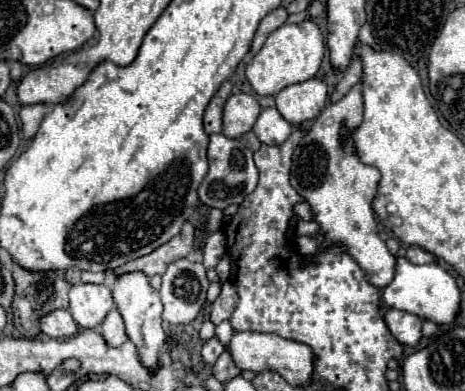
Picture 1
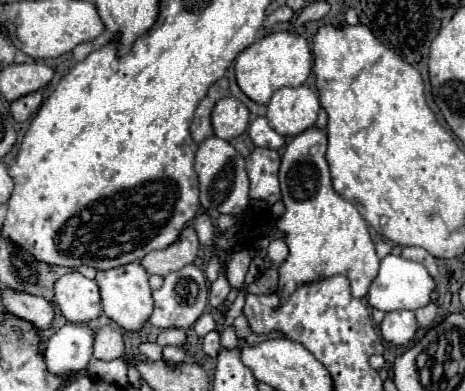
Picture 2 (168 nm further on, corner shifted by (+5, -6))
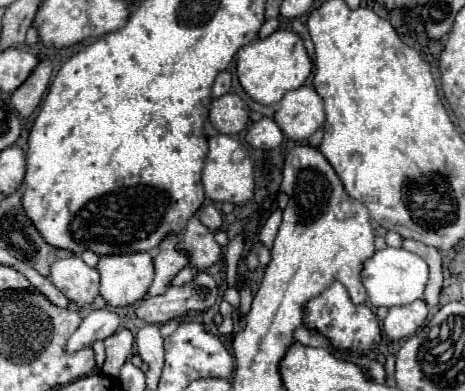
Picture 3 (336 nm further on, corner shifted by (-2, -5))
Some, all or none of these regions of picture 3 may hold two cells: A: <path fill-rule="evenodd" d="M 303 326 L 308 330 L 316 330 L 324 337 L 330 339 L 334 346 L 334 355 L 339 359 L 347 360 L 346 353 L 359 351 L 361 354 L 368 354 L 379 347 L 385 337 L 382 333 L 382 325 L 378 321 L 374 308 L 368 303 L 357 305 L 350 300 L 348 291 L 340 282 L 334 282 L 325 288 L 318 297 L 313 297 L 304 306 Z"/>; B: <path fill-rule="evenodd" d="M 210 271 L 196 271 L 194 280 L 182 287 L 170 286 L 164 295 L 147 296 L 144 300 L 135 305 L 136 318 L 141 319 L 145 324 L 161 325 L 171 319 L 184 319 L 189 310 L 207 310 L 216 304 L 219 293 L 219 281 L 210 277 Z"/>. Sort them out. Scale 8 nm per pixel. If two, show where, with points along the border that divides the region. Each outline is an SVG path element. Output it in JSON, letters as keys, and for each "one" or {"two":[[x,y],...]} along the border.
{"A":"one","B":"one"}

